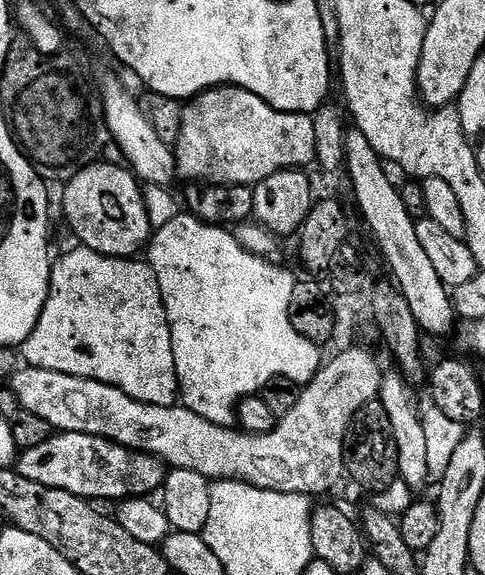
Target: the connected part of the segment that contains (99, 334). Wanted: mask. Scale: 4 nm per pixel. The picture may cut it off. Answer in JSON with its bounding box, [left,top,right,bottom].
[20,246,180,407]

